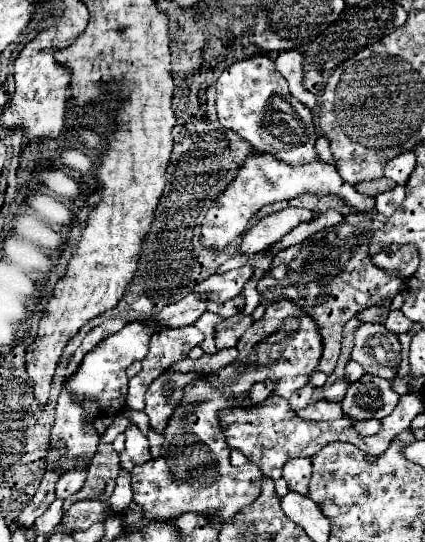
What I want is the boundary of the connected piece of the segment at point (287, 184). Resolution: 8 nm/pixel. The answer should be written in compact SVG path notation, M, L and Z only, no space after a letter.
M253 152L235 172L235 178L231 180L231 184L213 200L211 208L205 214L205 222L201 224L201 246L215 250L215 252L223 252L223 248L227 244L231 244L237 236L241 236L253 216L267 204L275 204L281 200L293 200L297 196L303 194L313 194L313 196L337 196L341 200L345 200L353 212L359 214L369 214L375 208L375 200L371 196L359 194L355 192L355 188L351 184L347 184L337 168L325 160L313 160L309 164L303 166L291 166L283 160L279 160L275 154L269 152Z

